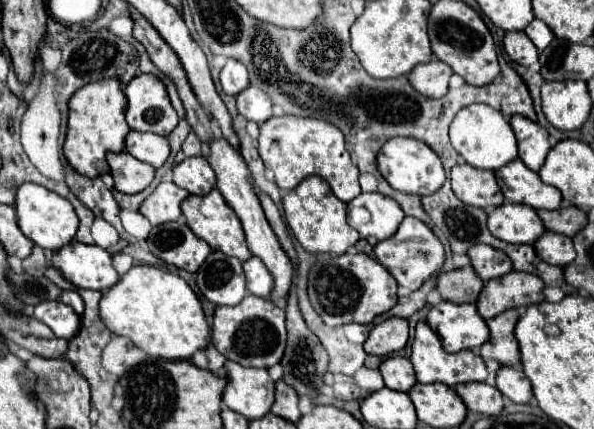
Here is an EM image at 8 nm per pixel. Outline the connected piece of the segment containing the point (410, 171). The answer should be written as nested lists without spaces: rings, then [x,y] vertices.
[[[391,138],[391,140],[387,140],[383,144],[383,148],[379,150],[377,162],[379,162],[379,172],[383,174],[383,178],[395,190],[405,192],[405,194],[417,194],[417,196],[433,194],[445,182],[441,158],[427,144],[423,144],[415,138]]]

